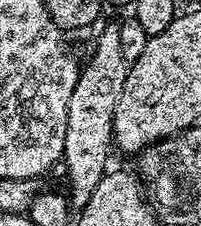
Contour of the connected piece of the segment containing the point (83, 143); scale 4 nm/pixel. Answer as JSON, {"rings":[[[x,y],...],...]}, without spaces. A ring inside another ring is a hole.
{"rings":[[[119,23],[108,24],[96,36],[96,45],[88,56],[88,61],[83,61],[80,68],[80,76],[74,86],[74,94],[70,94],[70,106],[66,114],[66,142],[62,157],[62,168],[68,171],[68,188],[70,200],[73,205],[82,206],[94,194],[94,186],[102,182],[105,172],[109,171],[108,151],[113,151],[112,123],[114,122],[114,110],[118,106],[118,98],[122,94],[122,86],[126,86],[126,74],[130,62],[122,58],[122,46],[118,42]]]}

